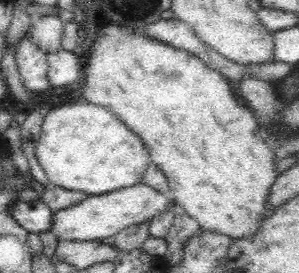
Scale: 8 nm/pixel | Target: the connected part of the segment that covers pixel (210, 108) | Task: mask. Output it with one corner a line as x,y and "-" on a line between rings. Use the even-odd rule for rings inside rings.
113,22
113,24
105,24
105,26
99,28
99,36
95,38
95,42
93,42
93,46
89,50
89,56
87,56
85,86
82,89
83,98
87,102
104,106
107,110
111,110
119,120
123,121
134,134
137,134
142,139
152,163
165,174
174,193
175,203
183,208
184,213
194,218
201,229
224,234
233,241
251,238
257,232
259,222
270,214
268,208
266,208
268,206
269,190
280,174
276,170
274,153
265,141
265,136
261,136
259,124
255,122
252,109
249,106
242,106
237,103
235,96
231,93
231,84
226,76
223,76
218,70
213,70
210,66
207,66
194,54
186,50
179,51
174,46
163,44
158,40
151,40
141,29
126,28
126,26

